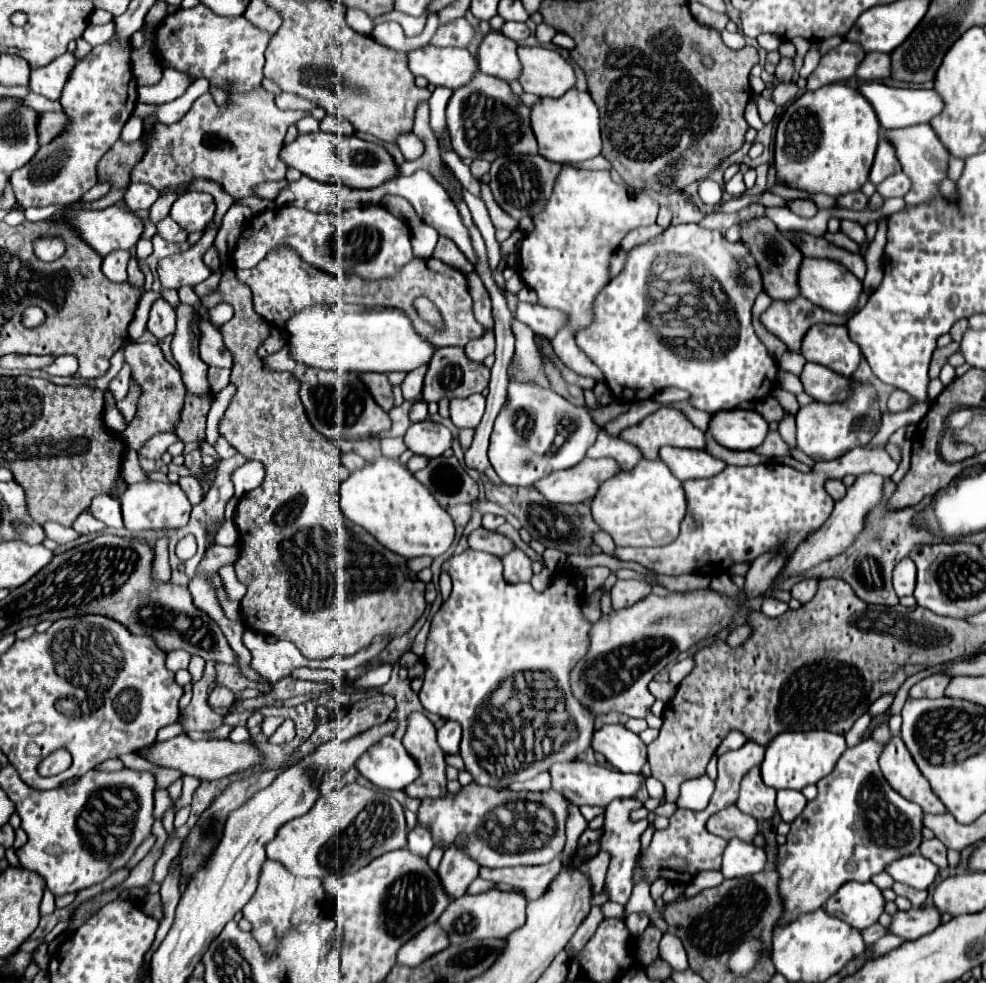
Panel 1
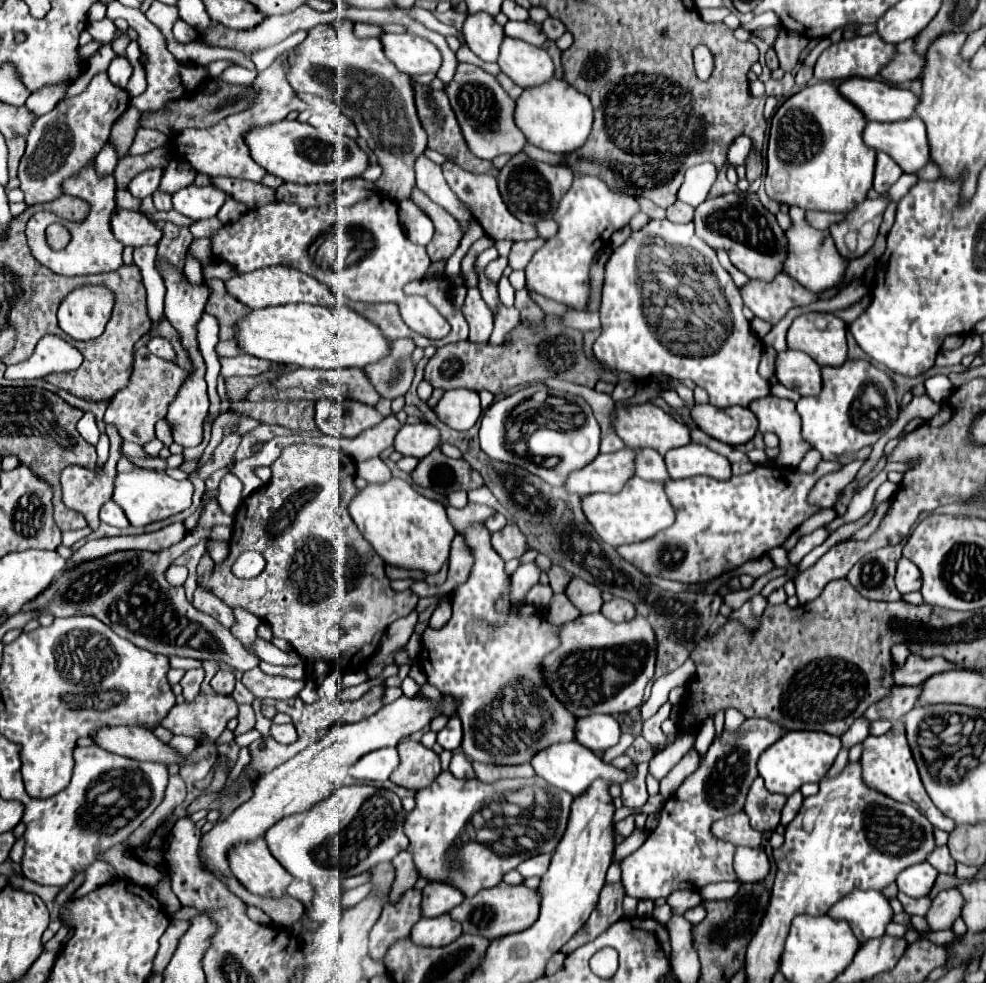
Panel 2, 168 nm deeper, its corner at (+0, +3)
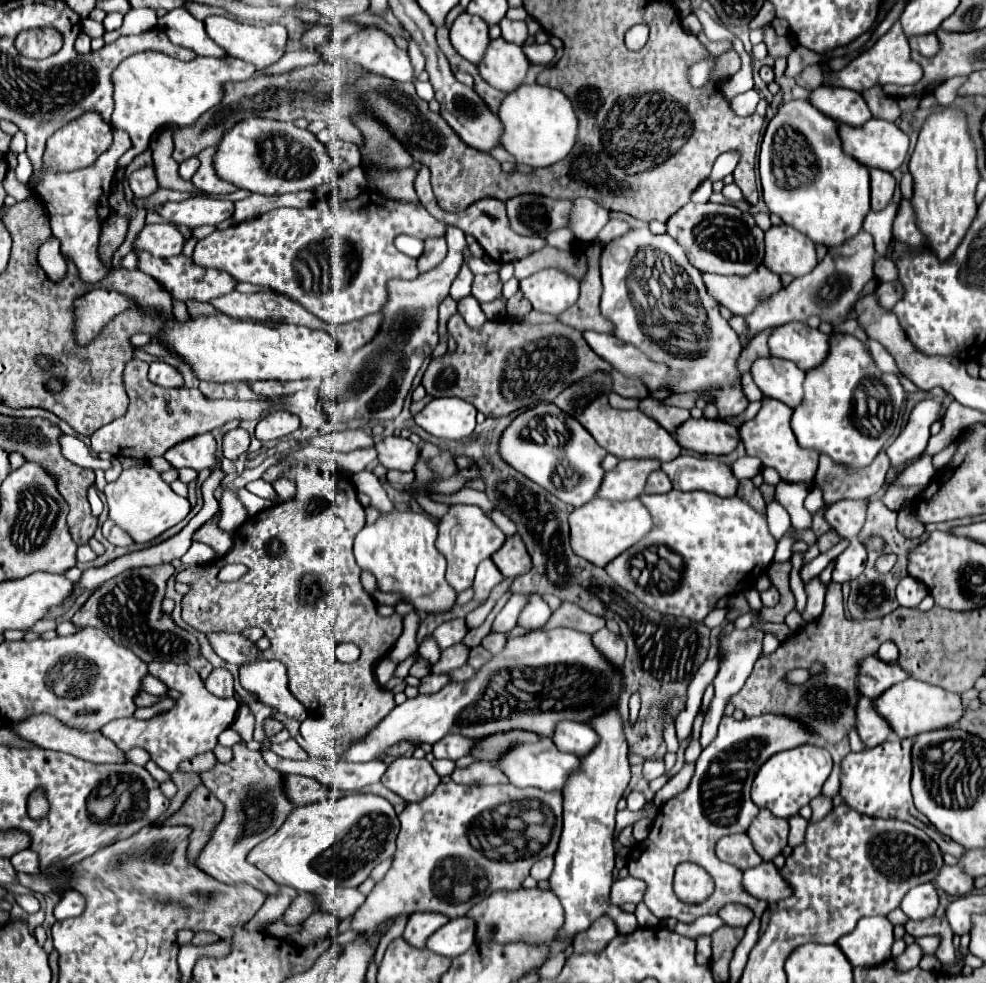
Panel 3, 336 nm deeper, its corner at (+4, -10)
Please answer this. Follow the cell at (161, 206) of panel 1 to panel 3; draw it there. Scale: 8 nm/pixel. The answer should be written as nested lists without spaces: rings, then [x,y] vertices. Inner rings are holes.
[[[193,156],[193,158],[189,158],[189,160],[179,164],[179,176],[183,180],[191,180],[191,176],[195,174],[197,168],[199,168],[199,160],[197,160],[197,156]]]

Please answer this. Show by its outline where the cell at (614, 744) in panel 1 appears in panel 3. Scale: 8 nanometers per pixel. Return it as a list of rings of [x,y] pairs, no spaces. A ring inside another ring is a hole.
[[[559,722],[557,730],[553,734],[553,742],[559,750],[577,754],[579,758],[587,756],[597,746],[599,734],[589,724],[577,724],[577,722]]]

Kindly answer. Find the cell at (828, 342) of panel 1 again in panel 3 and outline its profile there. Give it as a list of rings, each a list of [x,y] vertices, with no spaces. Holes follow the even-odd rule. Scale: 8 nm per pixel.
[[[789,322],[779,326],[769,338],[771,356],[791,360],[801,370],[813,370],[829,356],[831,336],[811,328],[803,322]]]

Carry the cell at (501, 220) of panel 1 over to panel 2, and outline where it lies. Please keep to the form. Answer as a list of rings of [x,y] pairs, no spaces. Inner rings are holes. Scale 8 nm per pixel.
[[[447,161],[441,165],[441,171],[451,187],[451,191],[469,207],[469,211],[473,213],[475,221],[483,227],[485,235],[491,237],[493,241],[499,239],[509,239],[509,241],[523,241],[523,239],[535,239],[537,237],[537,229],[533,225],[521,223],[517,217],[513,217],[507,209],[507,205],[503,203],[499,189],[497,189],[497,181],[493,175],[475,175],[469,171],[463,171],[459,165]]]

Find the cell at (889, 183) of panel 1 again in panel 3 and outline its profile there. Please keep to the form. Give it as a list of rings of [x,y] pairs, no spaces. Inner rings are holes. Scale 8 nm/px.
[[[865,230],[845,240],[845,244],[837,248],[829,248],[829,256],[825,256],[815,266],[813,272],[793,280],[789,286],[785,286],[785,290],[773,294],[767,302],[761,302],[755,308],[755,312],[749,318],[745,318],[749,334],[755,336],[765,328],[783,326],[789,322],[805,322],[811,316],[819,316],[821,320],[831,322],[833,326],[841,324],[847,312],[853,308],[863,286],[873,278],[873,262],[875,262],[873,236]]]

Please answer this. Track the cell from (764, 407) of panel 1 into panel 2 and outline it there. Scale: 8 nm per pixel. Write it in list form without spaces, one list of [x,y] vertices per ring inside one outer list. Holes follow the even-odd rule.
[[[767,395],[763,399],[753,401],[749,409],[755,413],[759,421],[761,433],[775,433],[779,437],[779,455],[777,465],[795,469],[811,445],[801,437],[801,417],[795,411],[795,403],[789,399]]]

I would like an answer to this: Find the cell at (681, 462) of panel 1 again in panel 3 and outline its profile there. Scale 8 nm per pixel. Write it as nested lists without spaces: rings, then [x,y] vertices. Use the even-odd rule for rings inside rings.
[[[681,454],[665,462],[661,470],[671,478],[675,490],[705,490],[717,496],[733,496],[737,492],[737,478],[731,468],[719,460]]]

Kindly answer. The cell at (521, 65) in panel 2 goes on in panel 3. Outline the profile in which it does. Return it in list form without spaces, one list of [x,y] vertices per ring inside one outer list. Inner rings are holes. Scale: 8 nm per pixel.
[[[497,38],[491,40],[487,54],[479,64],[479,74],[493,88],[511,94],[513,90],[517,90],[517,86],[525,82],[529,66],[531,64],[527,62],[521,46]]]

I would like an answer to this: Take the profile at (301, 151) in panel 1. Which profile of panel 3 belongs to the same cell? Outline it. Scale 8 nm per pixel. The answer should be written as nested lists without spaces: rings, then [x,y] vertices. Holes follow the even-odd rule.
[[[249,118],[235,124],[219,142],[215,170],[231,184],[265,196],[313,190],[345,172],[343,164],[333,162],[325,146],[309,130],[267,118]]]

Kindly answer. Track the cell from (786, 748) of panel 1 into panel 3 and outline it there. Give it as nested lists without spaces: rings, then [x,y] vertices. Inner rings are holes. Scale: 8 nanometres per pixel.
[[[801,744],[787,752],[779,752],[771,756],[757,772],[751,788],[751,798],[757,806],[769,808],[775,816],[789,818],[797,814],[801,806],[809,804],[815,796],[821,794],[821,788],[831,774],[831,766],[833,766],[831,754],[819,746]]]

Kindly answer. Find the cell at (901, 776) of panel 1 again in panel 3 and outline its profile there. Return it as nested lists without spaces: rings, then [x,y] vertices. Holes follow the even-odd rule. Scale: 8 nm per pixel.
[[[889,738],[883,744],[875,748],[867,748],[863,752],[849,752],[841,766],[841,796],[843,802],[847,802],[851,808],[859,810],[867,816],[879,816],[879,818],[897,818],[907,820],[915,824],[917,828],[925,830],[931,840],[939,844],[939,848],[947,854],[953,854],[959,858],[965,848],[961,844],[953,842],[949,836],[941,834],[913,804],[911,796],[911,738]]]

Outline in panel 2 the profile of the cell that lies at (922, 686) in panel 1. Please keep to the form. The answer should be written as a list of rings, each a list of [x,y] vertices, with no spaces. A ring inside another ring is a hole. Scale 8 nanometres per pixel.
[[[893,687],[891,693],[887,697],[883,697],[881,701],[877,701],[877,705],[871,705],[863,717],[865,721],[899,721],[907,711],[911,711],[917,705],[917,697],[919,697],[919,687]]]

